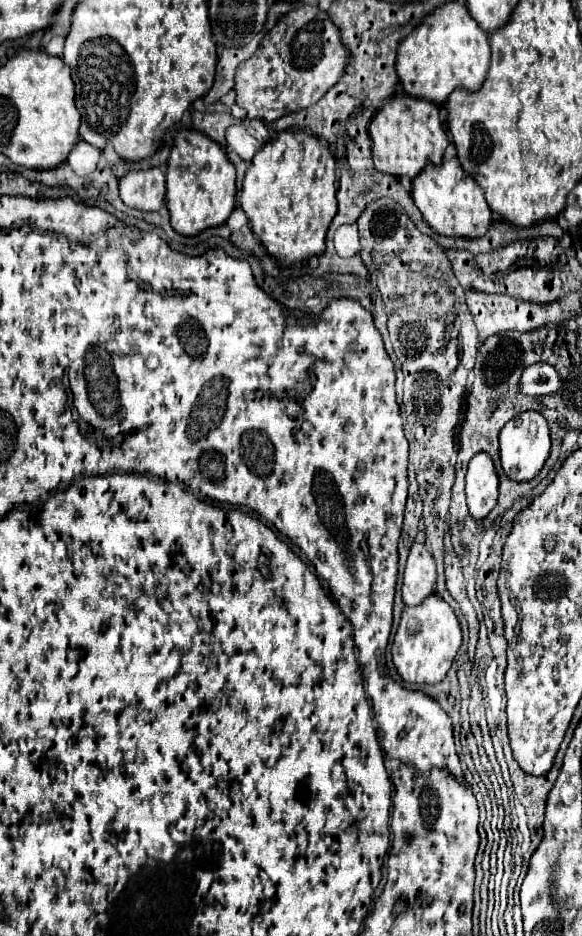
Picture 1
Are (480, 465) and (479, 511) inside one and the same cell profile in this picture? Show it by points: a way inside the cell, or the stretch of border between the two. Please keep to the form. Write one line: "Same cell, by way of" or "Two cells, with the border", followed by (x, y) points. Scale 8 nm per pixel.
Same cell, by way of (473, 488)

